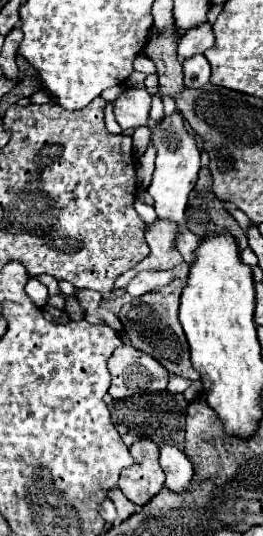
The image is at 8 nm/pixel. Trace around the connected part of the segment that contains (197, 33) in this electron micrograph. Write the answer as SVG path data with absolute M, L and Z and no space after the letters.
M205 22L203 26L195 26L195 30L187 30L187 34L181 36L177 52L181 58L191 58L195 54L203 54L213 44L215 44L213 28L209 22Z

